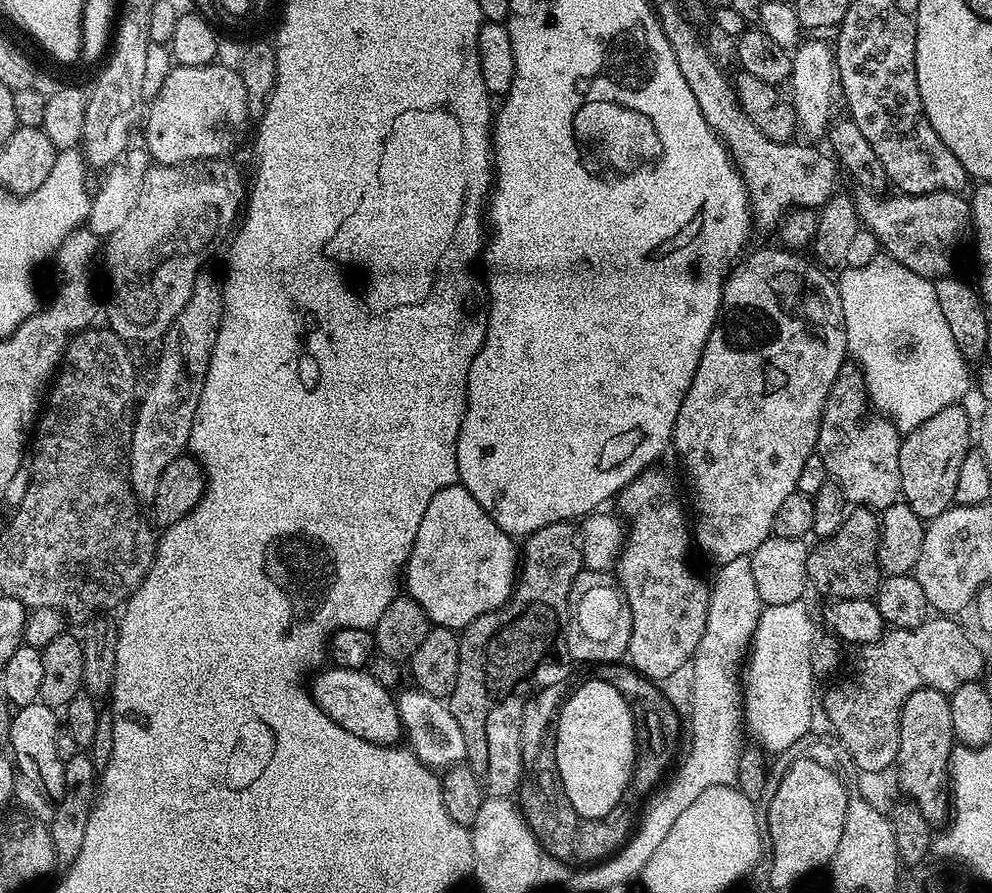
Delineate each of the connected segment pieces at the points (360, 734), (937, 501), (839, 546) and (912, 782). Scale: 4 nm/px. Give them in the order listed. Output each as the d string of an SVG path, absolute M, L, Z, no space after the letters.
M324 666L315 673L310 683L310 695L315 704L342 730L353 732L358 738L389 746L401 739L400 715L396 709L396 696L371 671L358 668Z
M952 405L940 410L933 418L927 419L920 427L907 433L899 448L899 476L901 495L905 503L923 520L929 520L942 514L955 503L959 469L966 454L971 451L970 420L961 405Z
M853 509L834 535L823 539L817 549L809 551L807 572L811 587L832 600L875 597L882 579L880 566L876 561L879 542L880 527L877 513L871 509Z
M919 688L906 698L900 715L900 745L896 764L900 768L900 788L907 799L922 810L929 822L943 821L950 812L950 792L946 787L954 749L954 722L950 722L949 693Z

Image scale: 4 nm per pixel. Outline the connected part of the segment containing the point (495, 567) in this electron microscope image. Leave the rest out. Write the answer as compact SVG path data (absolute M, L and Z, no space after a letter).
M457 482L446 486L442 490L438 490L438 494L434 494L434 498L430 498L430 506L426 506L426 514L422 514L422 526L418 526L418 534L416 541L412 547L412 552L408 556L408 563L402 569L402 584L406 589L407 595L414 602L418 602L418 606L422 606L422 610L428 615L429 621L433 625L441 628L451 628L453 630L462 630L470 622L474 622L474 618L478 618L482 614L486 614L490 610L500 608L512 596L512 590L516 583L518 575L518 544L513 537L504 532L494 522L494 518L489 514L486 509L478 503L477 500L468 493L464 485Z

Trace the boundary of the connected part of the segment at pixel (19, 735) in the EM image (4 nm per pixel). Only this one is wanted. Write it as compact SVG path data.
M42 703L31 704L25 708L15 709L12 724L9 727L9 740L7 747L14 761L17 773L38 794L42 794L48 800L58 802L64 797L64 789L67 788L66 774L64 773L64 761L59 757L56 736L62 731L62 720L58 717L57 709Z

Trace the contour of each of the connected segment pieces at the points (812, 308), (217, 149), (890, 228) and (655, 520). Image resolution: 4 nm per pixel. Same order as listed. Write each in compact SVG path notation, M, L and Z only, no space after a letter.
M783 246L775 247L764 248L753 256L745 255L729 272L724 282L724 293L720 299L720 318L712 327L712 333L706 342L702 358L698 362L698 370L690 382L690 390L686 390L682 410L678 410L678 418L672 431L674 452L676 448L685 470L688 471L689 478L692 479L692 492L696 495L694 544L695 547L697 544L716 566L734 562L734 558L751 556L754 550L758 550L758 546L762 546L762 542L766 542L769 536L773 535L774 514L778 514L783 500L790 498L790 494L796 491L798 474L802 470L802 465L806 462L806 458L810 458L817 451L820 419L828 396L832 393L834 382L849 355L844 321L844 297L841 289L837 285L836 288L832 285L832 280L828 277L831 275L819 263L811 259L808 261L799 251L789 250Z
M220 63L176 66L161 82L160 93L153 104L151 101L143 125L148 152L157 165L224 158L236 140L243 138L250 119L246 86L235 67L227 68Z
M861 191L859 195L854 201L861 225L878 237L883 251L891 259L933 282L941 276L953 275L955 268L952 267L956 264L956 255L960 248L967 244L969 247L970 237L974 232L972 209L961 193L879 196L875 192Z
M656 471L643 472L619 494L618 512L626 521L626 547L614 565L614 572L620 575L618 584L628 600L632 615L627 659L644 676L655 682L663 682L668 676L680 672L683 664L685 667L695 657L698 642L706 630L710 588L696 577L695 570L688 565L690 520L684 517L684 508L676 497L676 488L666 473Z

